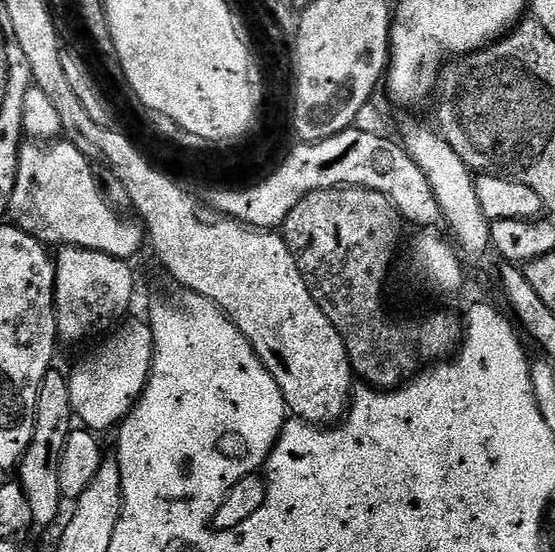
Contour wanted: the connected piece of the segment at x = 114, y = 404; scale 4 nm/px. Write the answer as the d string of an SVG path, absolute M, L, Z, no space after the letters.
M144 320L124 325L110 332L100 342L102 345L94 353L87 354L74 367L73 373L68 374L76 420L90 431L109 429L112 425L113 428L120 426L133 410L146 383L149 382L153 362L153 332Z

